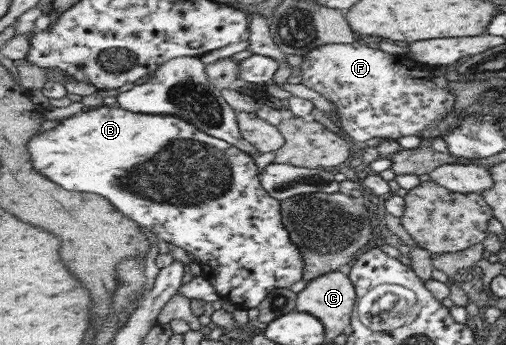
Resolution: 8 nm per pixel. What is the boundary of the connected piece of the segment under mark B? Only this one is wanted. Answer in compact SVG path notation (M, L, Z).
M108 105L85 109L78 115L63 119L53 129L49 129L48 132L30 140L30 154L32 154L34 168L38 172L42 172L46 178L60 184L62 188L66 188L66 190L78 188L78 192L100 194L100 196L110 200L120 212L156 234L159 240L168 241L170 244L184 249L189 256L200 264L202 276L217 288L221 298L231 300L238 307L243 309L258 308L272 290L290 288L304 278L306 268L304 254L300 252L300 248L292 240L290 231L286 228L285 221L282 220L281 201L270 196L270 193L265 190L265 186L262 185L255 158L241 148L226 142L226 140L214 138L214 136L198 130L194 124L190 124L190 121L184 118L178 118L178 116L172 116L172 114L154 116L152 114L150 116L148 114L134 114L134 112L125 108L114 108Z

